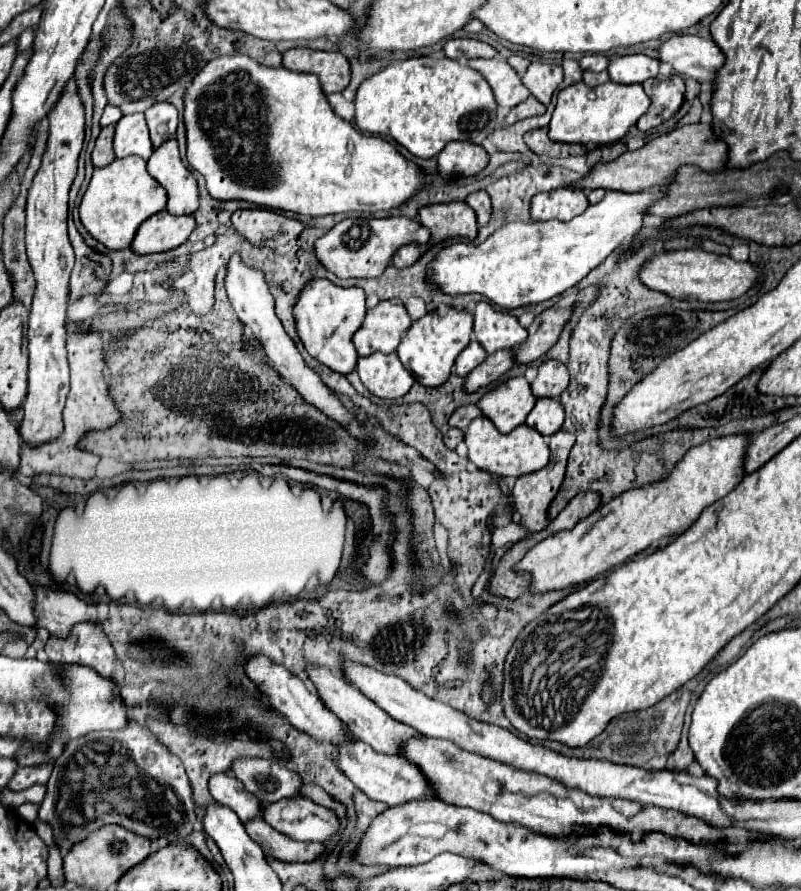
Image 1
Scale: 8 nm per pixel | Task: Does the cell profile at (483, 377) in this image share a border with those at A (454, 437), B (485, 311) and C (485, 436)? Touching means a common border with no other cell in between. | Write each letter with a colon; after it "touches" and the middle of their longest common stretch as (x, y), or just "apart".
A: apart
B: touches (499, 350)
C: apart

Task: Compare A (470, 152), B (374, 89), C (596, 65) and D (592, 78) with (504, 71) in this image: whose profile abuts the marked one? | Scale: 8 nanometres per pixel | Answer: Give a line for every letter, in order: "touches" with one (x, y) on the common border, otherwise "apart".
A: apart
B: touches (487, 83)
C: apart
D: apart

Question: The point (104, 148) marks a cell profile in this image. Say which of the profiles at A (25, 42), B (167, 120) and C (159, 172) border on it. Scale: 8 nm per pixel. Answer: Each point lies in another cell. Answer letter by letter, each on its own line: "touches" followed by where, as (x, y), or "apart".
A: apart
B: apart
C: apart

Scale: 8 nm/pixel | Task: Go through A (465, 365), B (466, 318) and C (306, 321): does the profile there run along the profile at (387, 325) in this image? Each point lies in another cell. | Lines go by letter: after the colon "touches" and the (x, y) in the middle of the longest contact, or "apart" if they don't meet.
A: apart
B: touches (403, 336)
C: touches (355, 332)

